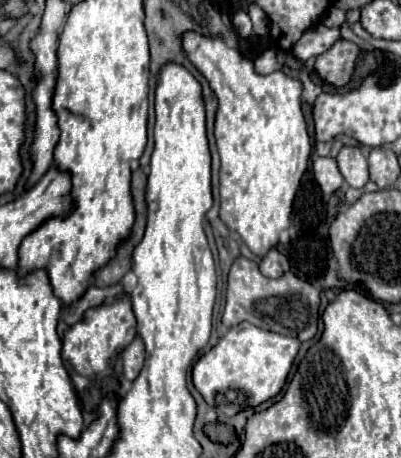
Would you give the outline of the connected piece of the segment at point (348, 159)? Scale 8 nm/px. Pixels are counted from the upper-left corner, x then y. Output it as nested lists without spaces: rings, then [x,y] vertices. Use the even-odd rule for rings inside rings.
[[[343,146],[339,150],[337,164],[339,164],[339,170],[341,170],[341,174],[343,174],[343,178],[345,178],[345,182],[349,186],[361,188],[369,180],[367,160],[365,160],[365,156],[361,154],[359,148],[355,148],[355,146]]]

